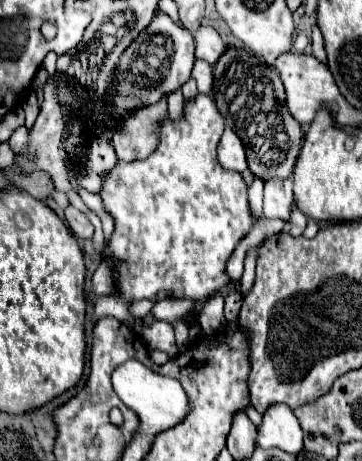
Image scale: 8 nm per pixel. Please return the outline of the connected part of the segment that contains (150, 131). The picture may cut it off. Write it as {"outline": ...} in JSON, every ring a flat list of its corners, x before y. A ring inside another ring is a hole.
{"outline":[[161,99,157,105,143,107,131,113,123,125,113,129,113,149,121,161,145,159,155,151,159,141,159,127,167,113,167,99]]}

